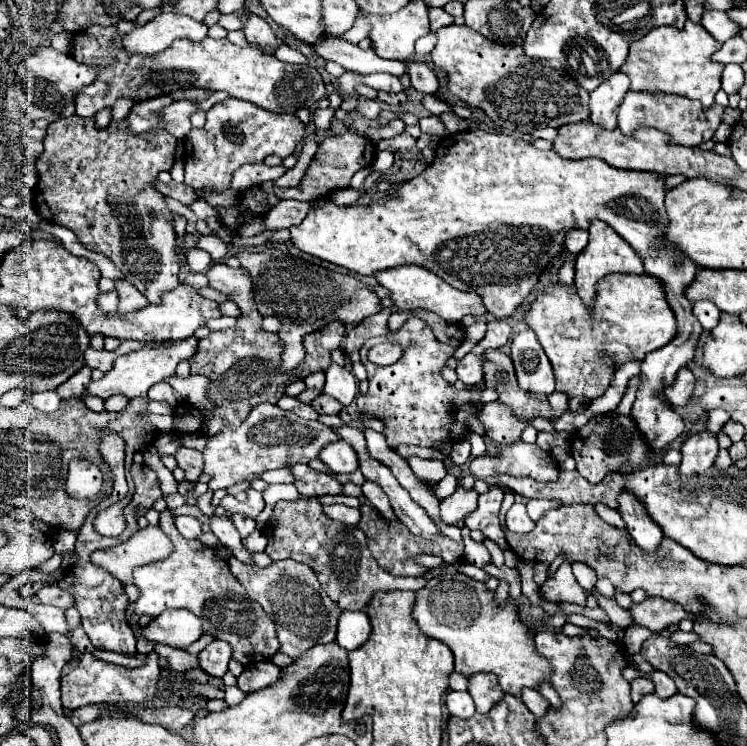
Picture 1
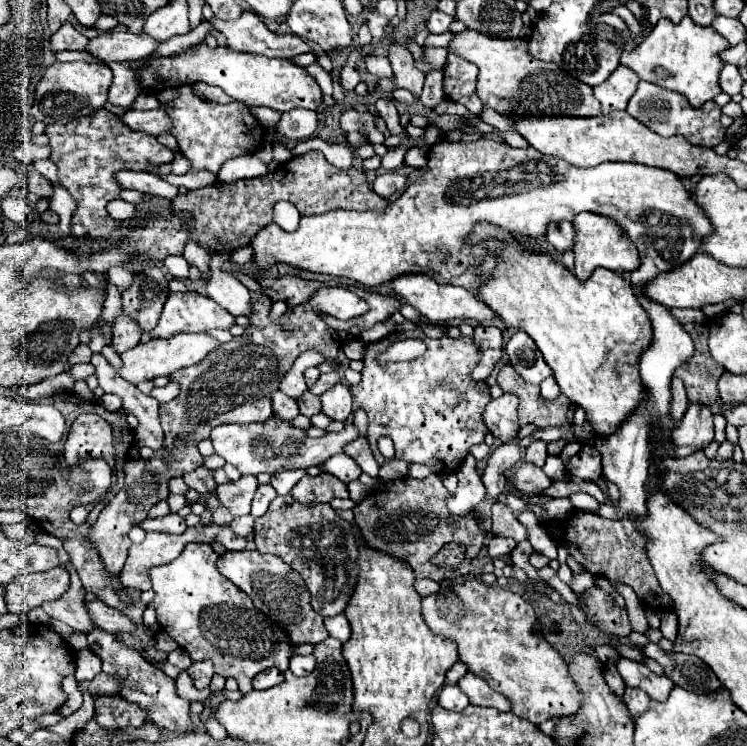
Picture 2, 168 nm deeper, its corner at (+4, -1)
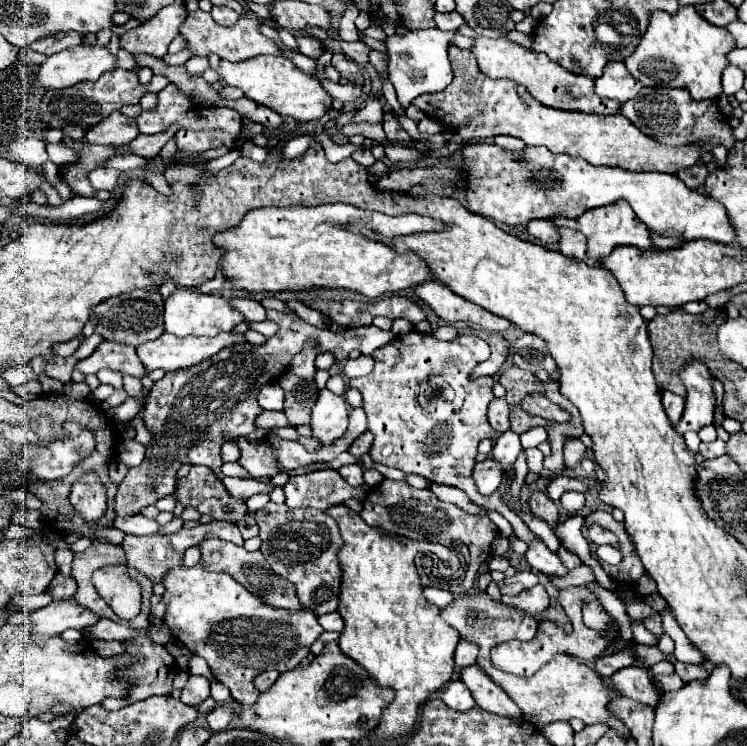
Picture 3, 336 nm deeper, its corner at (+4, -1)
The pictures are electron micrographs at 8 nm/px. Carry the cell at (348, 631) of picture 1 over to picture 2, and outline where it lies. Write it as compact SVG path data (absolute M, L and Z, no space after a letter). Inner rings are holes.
M338 614L338 616L332 616L332 618L324 618L324 626L328 630L330 636L334 636L336 640L340 642L348 642L350 634L352 634L352 628L350 628L350 622L344 614Z

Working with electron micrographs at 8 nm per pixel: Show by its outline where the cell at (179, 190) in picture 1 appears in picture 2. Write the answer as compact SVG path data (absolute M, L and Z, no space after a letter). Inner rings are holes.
M120 172L118 176L118 182L122 188L130 188L130 190L140 190L144 194L150 194L150 196L160 196L164 200L174 200L178 196L178 188L168 184L166 180L162 180L160 176L156 174L150 174L150 172Z

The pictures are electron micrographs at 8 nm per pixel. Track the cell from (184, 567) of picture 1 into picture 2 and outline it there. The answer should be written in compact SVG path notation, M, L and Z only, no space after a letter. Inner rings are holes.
M190 544L186 550L170 564L156 566L150 570L154 600L152 606L158 616L158 624L164 628L166 634L170 634L184 652L190 654L192 660L210 658L216 666L216 674L228 678L236 678L242 692L250 692L252 684L250 680L266 670L266 668L280 668L282 672L288 670L288 660L292 658L292 644L286 638L286 632L282 628L274 628L272 622L252 604L252 600L238 590L230 580L222 578L218 572L218 554L212 550L210 544Z

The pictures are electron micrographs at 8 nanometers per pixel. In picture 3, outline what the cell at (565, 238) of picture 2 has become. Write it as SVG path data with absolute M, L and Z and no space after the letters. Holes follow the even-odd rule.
M530 220L526 224L526 232L538 240L542 240L544 244L554 244L558 242L558 232L552 220Z

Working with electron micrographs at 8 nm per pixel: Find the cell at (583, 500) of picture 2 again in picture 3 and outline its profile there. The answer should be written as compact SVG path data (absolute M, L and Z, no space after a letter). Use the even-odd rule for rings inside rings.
M566 492L566 494L562 494L560 504L562 504L562 508L564 508L568 514L576 514L576 512L584 506L584 494Z

